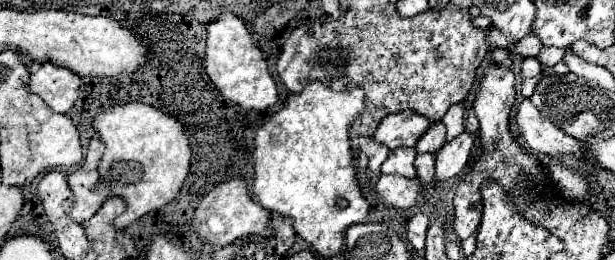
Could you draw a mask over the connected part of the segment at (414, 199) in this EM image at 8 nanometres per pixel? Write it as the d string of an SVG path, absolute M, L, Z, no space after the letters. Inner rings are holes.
M380 176L376 182L376 192L384 204L392 208L410 208L422 202L422 188L414 178L410 180L402 176Z

